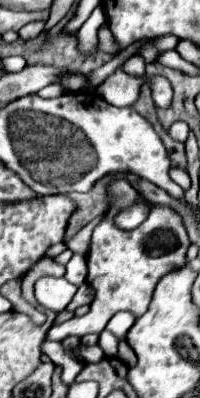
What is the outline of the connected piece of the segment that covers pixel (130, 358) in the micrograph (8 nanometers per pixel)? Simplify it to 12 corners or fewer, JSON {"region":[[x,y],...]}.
{"region":[[120,342],[118,358],[128,366],[136,364],[136,354],[128,342]]}

